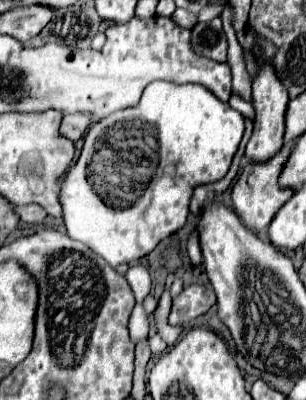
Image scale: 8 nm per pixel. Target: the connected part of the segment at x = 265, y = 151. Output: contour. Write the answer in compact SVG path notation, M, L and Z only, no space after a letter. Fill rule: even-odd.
M249 28L237 32L237 40L241 44L243 50L251 52L257 64L257 74L253 78L253 106L255 106L255 126L253 126L253 136L247 142L247 150L245 150L245 158L247 160L269 160L271 156L275 156L281 146L283 146L283 132L285 132L285 112L287 112L287 104L289 104L289 94L287 88L283 88L283 84L279 82L275 68L273 68L273 56L275 56L275 46L265 40L259 38L255 32L251 32Z

